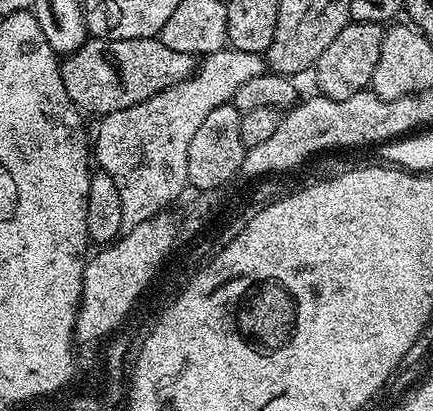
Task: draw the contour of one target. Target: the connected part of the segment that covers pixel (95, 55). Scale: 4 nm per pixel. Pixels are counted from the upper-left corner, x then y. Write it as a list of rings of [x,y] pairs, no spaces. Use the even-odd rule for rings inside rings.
[[[150,36],[128,40],[88,38],[77,51],[62,57],[59,69],[65,94],[69,94],[76,108],[102,118],[153,98],[153,94],[192,76],[196,67],[192,53],[173,50],[161,38]]]

